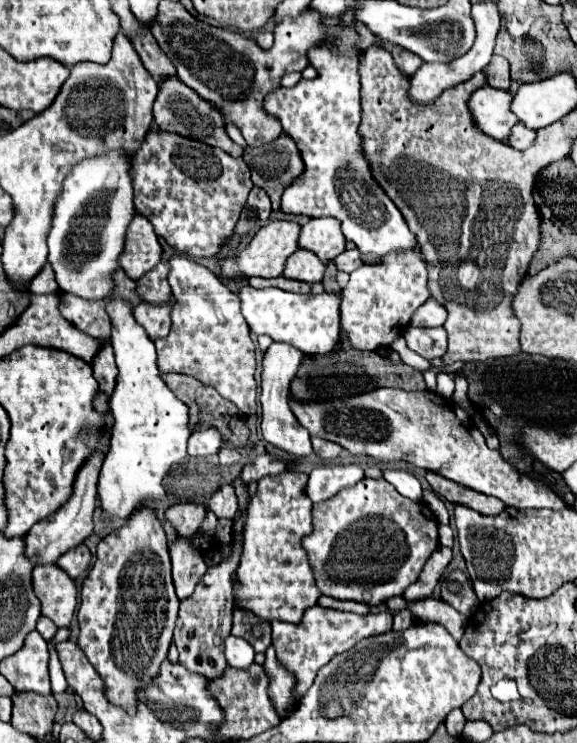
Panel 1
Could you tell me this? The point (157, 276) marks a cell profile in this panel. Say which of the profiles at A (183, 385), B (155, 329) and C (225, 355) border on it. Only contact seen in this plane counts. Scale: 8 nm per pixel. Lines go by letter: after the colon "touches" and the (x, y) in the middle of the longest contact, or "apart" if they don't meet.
A: apart
B: touches (157, 303)
C: touches (168, 280)

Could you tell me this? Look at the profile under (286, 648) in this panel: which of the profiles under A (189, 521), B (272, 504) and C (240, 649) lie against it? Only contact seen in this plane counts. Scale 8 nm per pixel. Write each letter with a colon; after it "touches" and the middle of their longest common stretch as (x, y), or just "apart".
A: apart
B: touches (294, 622)
C: apart

